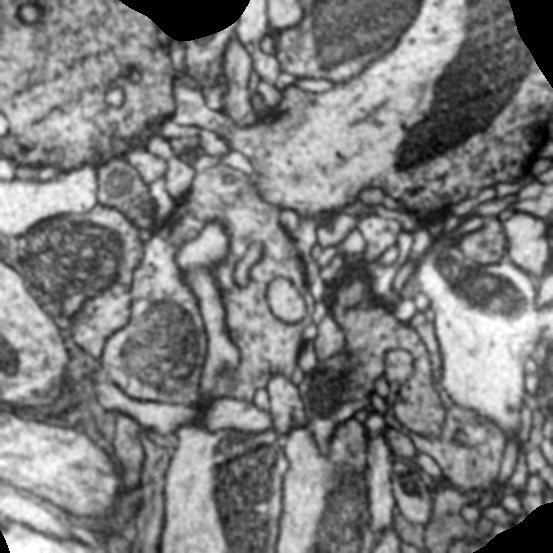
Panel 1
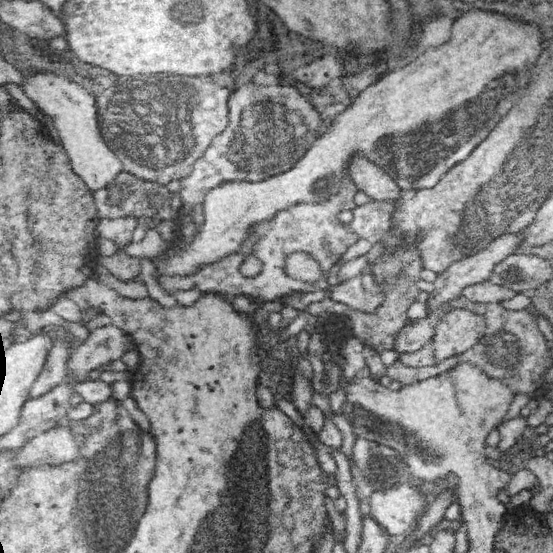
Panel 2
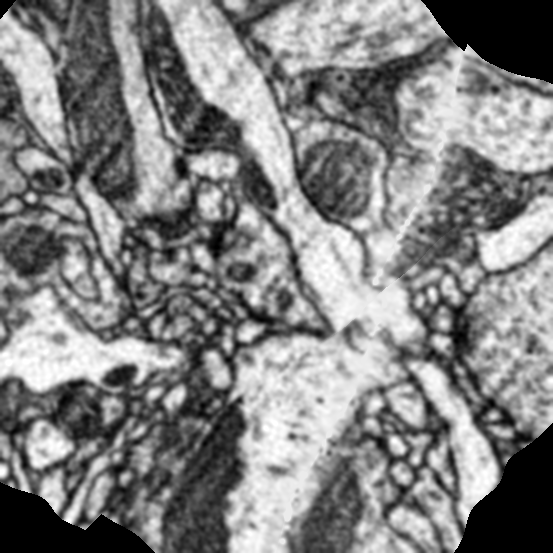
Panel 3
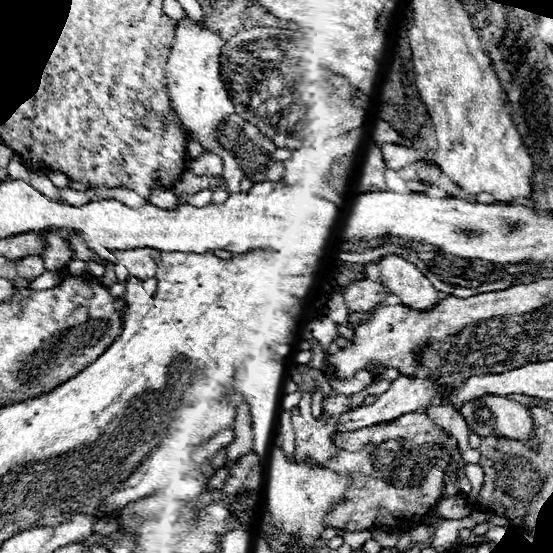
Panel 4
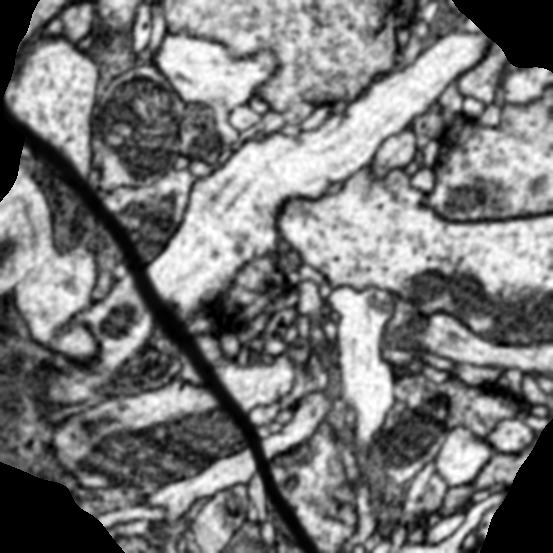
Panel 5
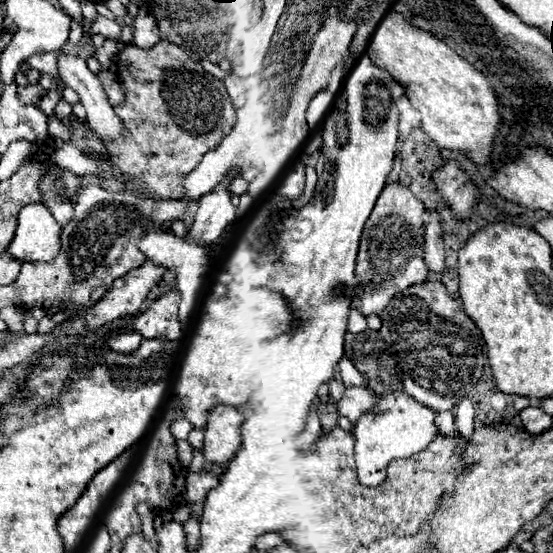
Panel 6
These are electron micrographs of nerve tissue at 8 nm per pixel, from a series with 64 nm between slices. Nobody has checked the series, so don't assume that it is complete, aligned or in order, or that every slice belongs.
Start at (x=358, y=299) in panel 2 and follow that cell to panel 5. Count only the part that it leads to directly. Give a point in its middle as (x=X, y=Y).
(x=259, y=414)

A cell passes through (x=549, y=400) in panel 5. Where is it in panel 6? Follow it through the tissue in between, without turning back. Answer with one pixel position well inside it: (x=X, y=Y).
(x=9, y=314)

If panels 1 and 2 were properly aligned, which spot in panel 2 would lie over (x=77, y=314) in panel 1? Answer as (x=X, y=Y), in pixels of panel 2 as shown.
(x=192, y=96)

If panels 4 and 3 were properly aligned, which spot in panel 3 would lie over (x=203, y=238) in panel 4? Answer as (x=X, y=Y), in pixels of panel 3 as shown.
(x=394, y=332)

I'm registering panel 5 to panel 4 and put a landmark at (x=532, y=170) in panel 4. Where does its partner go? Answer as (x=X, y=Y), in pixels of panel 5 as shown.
(x=20, y=310)

